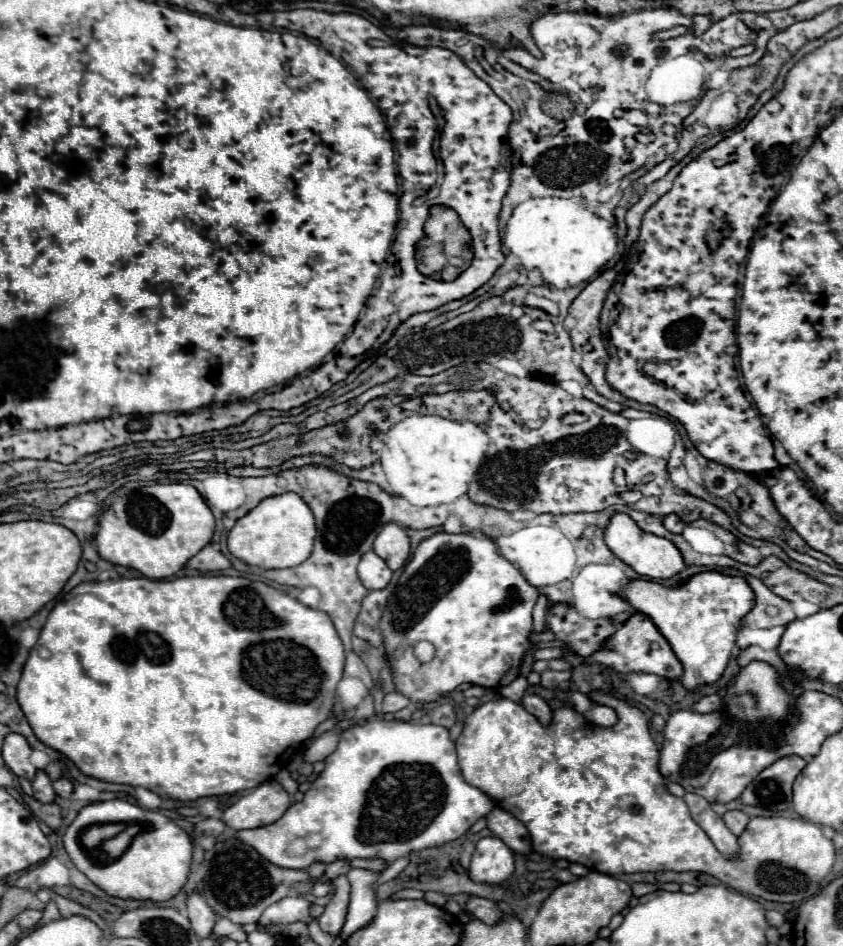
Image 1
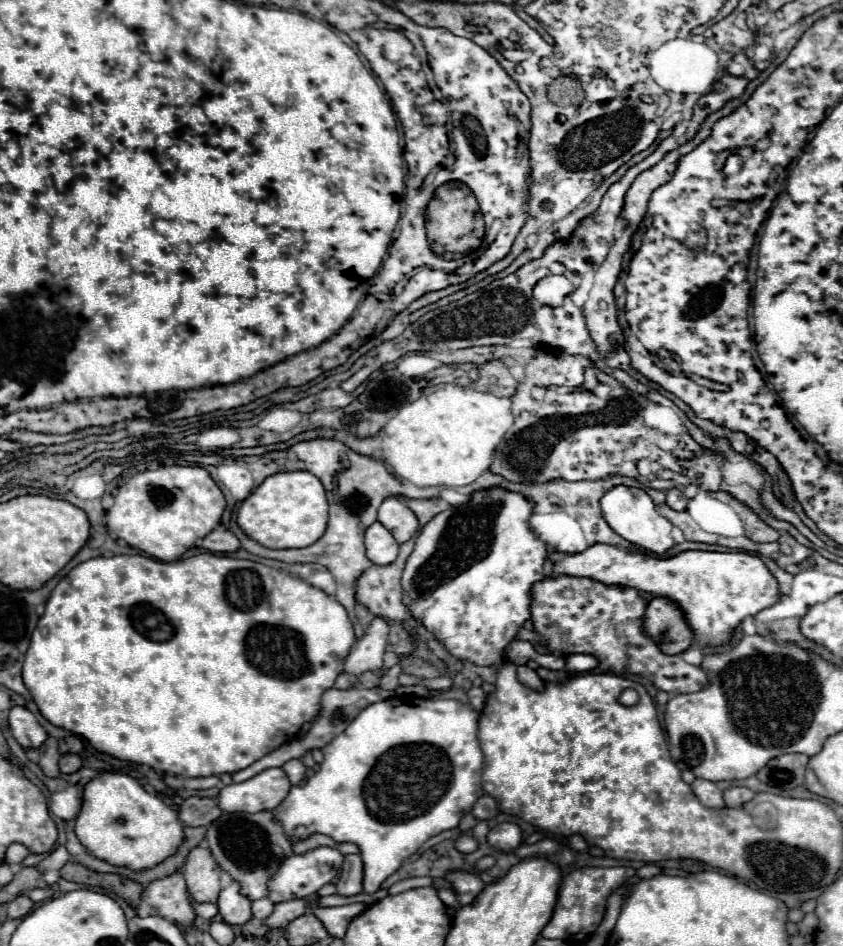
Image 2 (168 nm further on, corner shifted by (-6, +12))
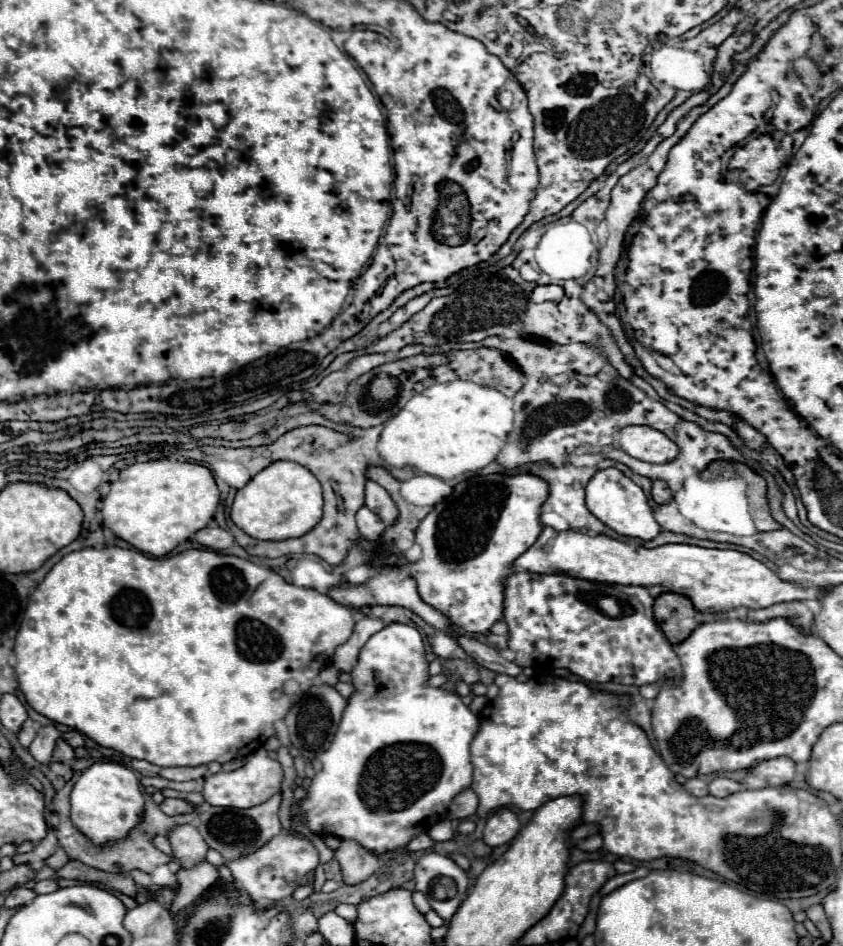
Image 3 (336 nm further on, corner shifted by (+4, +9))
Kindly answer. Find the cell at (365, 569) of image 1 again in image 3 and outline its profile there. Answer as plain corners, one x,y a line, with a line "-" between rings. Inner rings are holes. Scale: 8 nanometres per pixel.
361,507
357,513
357,529
359,529
359,535
371,543
379,543
379,539
385,535
385,525
367,507

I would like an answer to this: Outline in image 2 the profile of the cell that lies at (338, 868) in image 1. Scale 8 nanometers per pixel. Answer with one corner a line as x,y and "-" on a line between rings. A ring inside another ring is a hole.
319,846
305,854
291,854
281,860
279,870
275,872
275,876
271,876
271,884
267,884
269,900
277,904
295,898
307,898
315,894
321,886
329,884
337,876
341,864
343,864
343,854
337,848
329,848
329,846

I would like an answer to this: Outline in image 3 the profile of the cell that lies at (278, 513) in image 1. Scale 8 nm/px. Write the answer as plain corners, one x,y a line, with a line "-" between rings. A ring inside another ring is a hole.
277,461
259,471
243,489
237,491
231,521
249,537
259,541
287,541
307,535
321,519
321,485
309,469
293,461

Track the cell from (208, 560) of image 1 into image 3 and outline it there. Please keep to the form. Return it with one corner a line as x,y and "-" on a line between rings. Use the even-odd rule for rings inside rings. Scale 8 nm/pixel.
205,527
205,529
197,531
193,539
211,551
225,551
235,543
233,535
221,527

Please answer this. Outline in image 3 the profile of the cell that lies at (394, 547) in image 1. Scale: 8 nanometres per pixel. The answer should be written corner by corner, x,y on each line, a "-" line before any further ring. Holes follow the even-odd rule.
367,481
367,485
365,485
365,505
375,515
379,515
387,527
391,527
399,517
397,505
393,503
391,495
381,485
377,485
375,481

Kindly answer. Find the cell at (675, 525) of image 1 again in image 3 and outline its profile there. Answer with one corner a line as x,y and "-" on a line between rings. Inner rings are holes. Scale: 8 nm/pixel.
653,481
653,493
651,493
653,501
659,505
665,505
673,499
673,491
667,487
665,481

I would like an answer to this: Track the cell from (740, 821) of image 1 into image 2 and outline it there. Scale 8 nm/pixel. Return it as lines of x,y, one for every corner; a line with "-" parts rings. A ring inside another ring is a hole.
731,786
723,792
723,800
727,806
743,806
745,802
749,802
755,796
753,790
745,788
745,786

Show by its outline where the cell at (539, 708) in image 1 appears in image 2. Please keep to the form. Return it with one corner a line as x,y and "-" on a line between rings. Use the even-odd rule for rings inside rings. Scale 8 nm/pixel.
517,666
517,678
529,686
529,688
535,688
535,690
541,690
543,688
543,680
537,676
535,670
531,670
529,666

